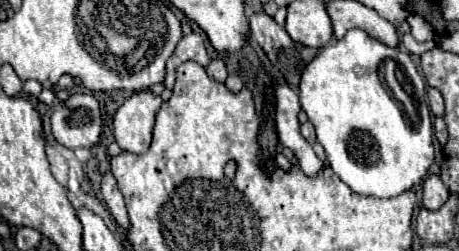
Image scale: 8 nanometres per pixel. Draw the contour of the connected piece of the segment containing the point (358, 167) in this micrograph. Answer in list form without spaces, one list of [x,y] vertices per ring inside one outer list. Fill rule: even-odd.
[[[352,29],[346,33],[344,39],[322,47],[314,61],[308,63],[300,79],[300,103],[316,129],[320,145],[326,151],[328,165],[354,193],[378,199],[390,199],[412,189],[416,183],[424,179],[434,161],[431,111],[424,105],[418,107],[420,121],[416,121],[416,129],[404,121],[402,109],[380,81],[378,71],[386,59],[394,59],[396,63],[412,63],[410,57],[400,49],[386,47],[384,43],[368,37],[362,29]]]

